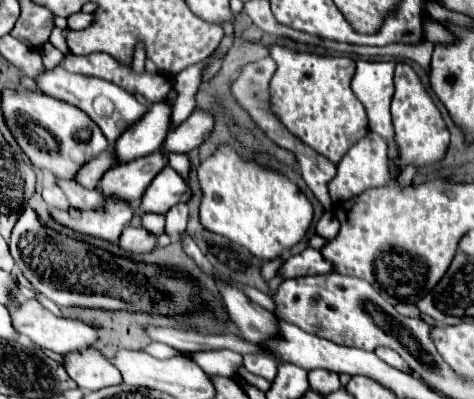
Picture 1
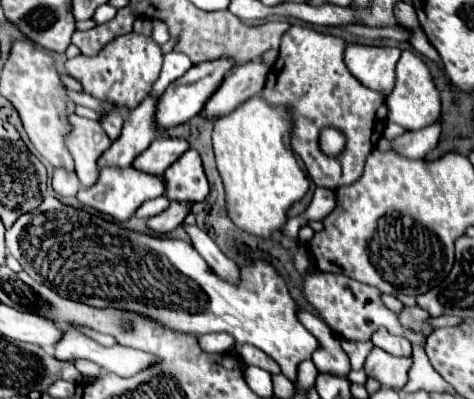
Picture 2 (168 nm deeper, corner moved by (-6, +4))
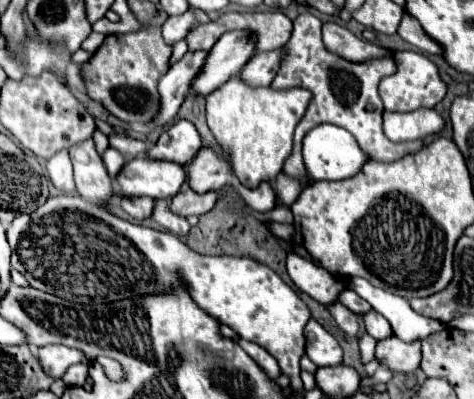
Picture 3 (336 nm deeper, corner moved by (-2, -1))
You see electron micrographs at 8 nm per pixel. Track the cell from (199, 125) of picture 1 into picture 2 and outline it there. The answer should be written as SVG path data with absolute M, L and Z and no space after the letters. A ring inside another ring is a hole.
M248 61L240 67L236 67L218 87L218 91L210 97L202 113L206 117L226 115L246 99L260 95L262 87L266 83L268 65L264 61Z

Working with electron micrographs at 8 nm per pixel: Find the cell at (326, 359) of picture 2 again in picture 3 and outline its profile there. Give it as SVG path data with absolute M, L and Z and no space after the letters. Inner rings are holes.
M308 320L304 328L306 354L316 366L338 366L342 364L342 348L336 338L326 332L316 320Z

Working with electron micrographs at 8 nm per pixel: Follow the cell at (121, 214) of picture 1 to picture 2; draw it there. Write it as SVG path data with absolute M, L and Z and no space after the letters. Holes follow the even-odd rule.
M104 167L100 171L100 179L94 187L88 187L88 189L80 189L78 191L78 199L80 203L84 205L90 205L102 213L108 213L112 217L116 217L118 221L126 221L128 217L134 215L134 211L148 199L154 199L154 197L160 197L164 195L164 177L162 175L150 175L150 173L144 173L144 171L138 171L134 167Z

